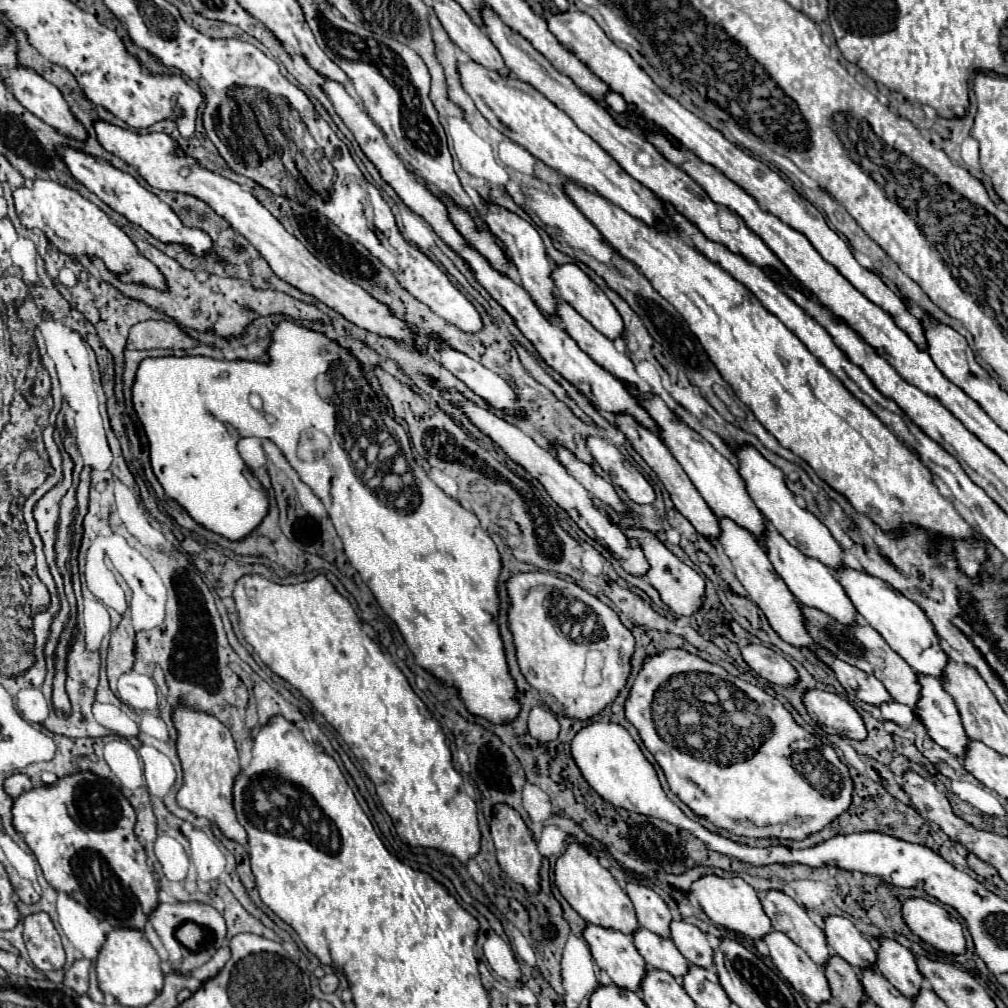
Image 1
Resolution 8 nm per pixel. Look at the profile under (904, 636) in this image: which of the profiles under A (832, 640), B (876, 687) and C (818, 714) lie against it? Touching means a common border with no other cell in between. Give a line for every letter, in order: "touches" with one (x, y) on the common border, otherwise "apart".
A: touches (891, 647)
B: apart
C: apart

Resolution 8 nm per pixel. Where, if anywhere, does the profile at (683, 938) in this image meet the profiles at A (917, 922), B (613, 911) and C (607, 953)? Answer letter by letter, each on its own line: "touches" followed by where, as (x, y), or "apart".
A: apart
B: apart
C: apart

